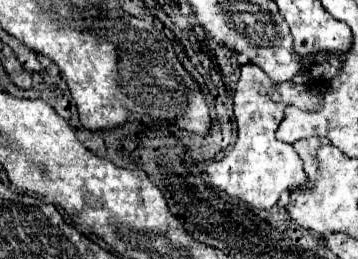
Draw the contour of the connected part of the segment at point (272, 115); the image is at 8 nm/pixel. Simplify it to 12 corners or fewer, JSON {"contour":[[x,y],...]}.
{"contour":[[245,64],[233,96],[237,146],[211,184],[269,210],[307,182],[275,140],[285,106],[319,108],[309,76]]}

